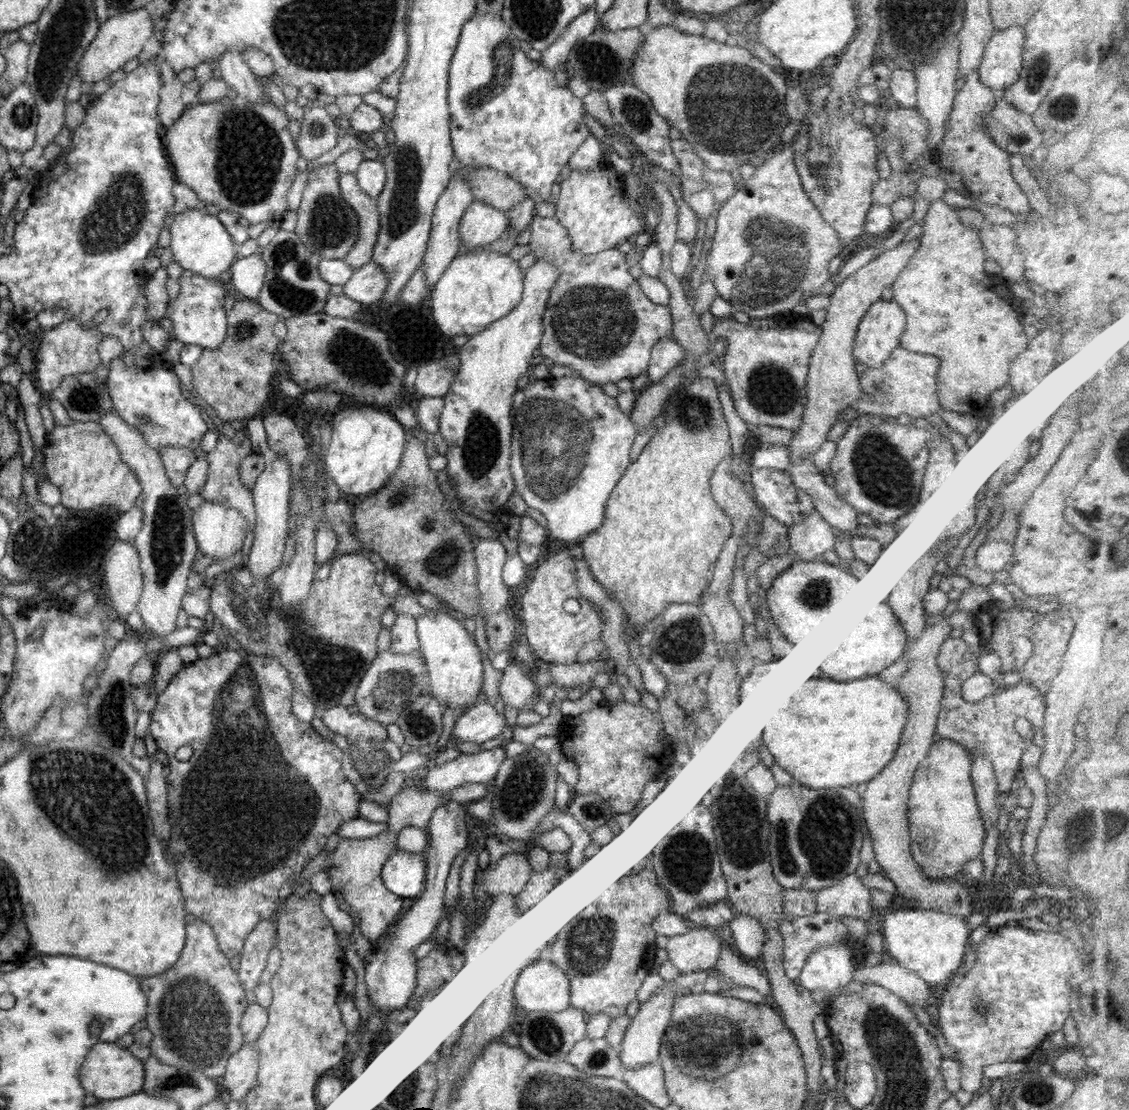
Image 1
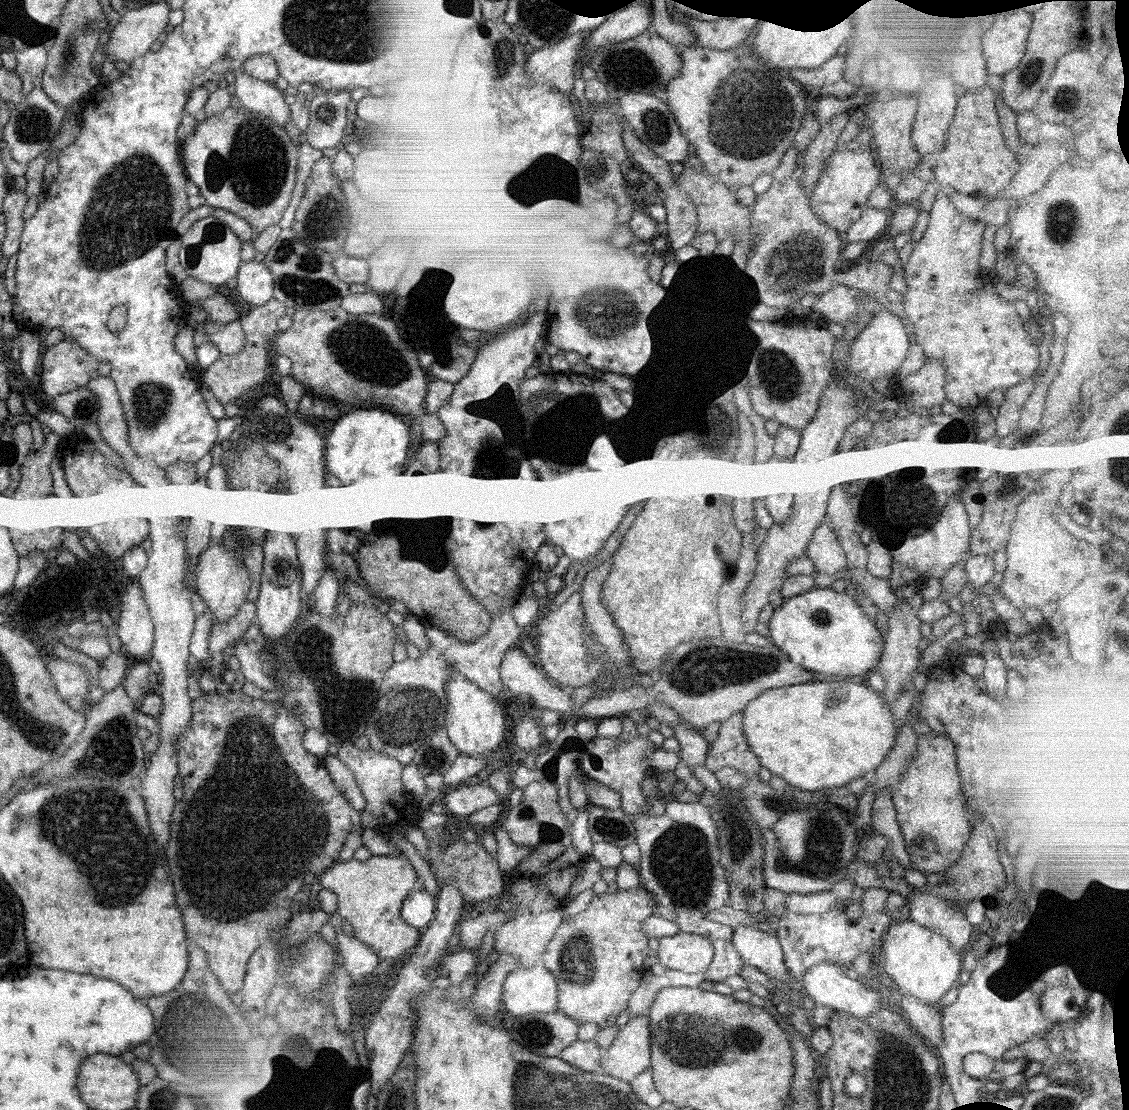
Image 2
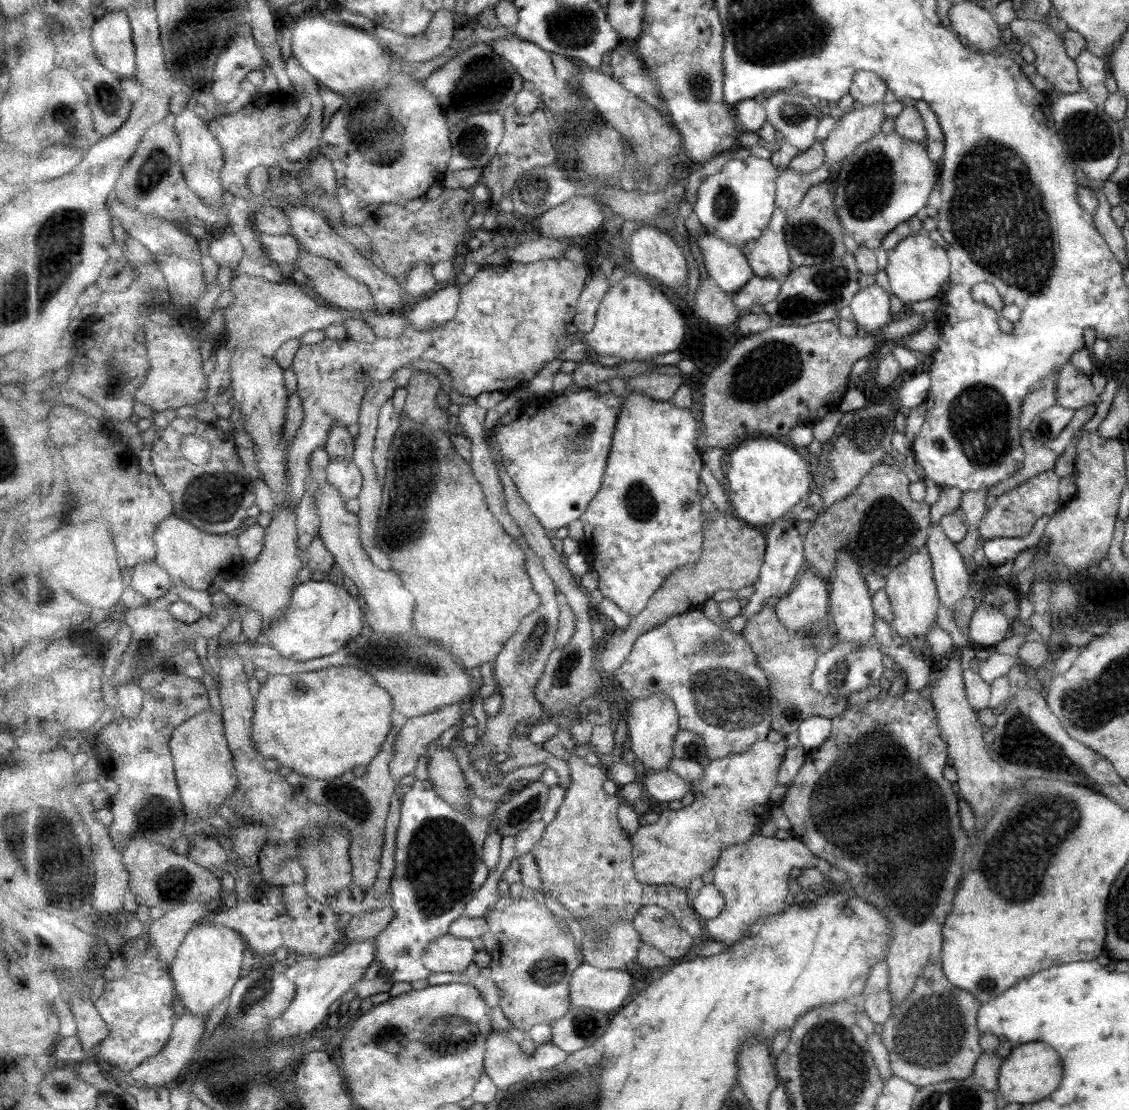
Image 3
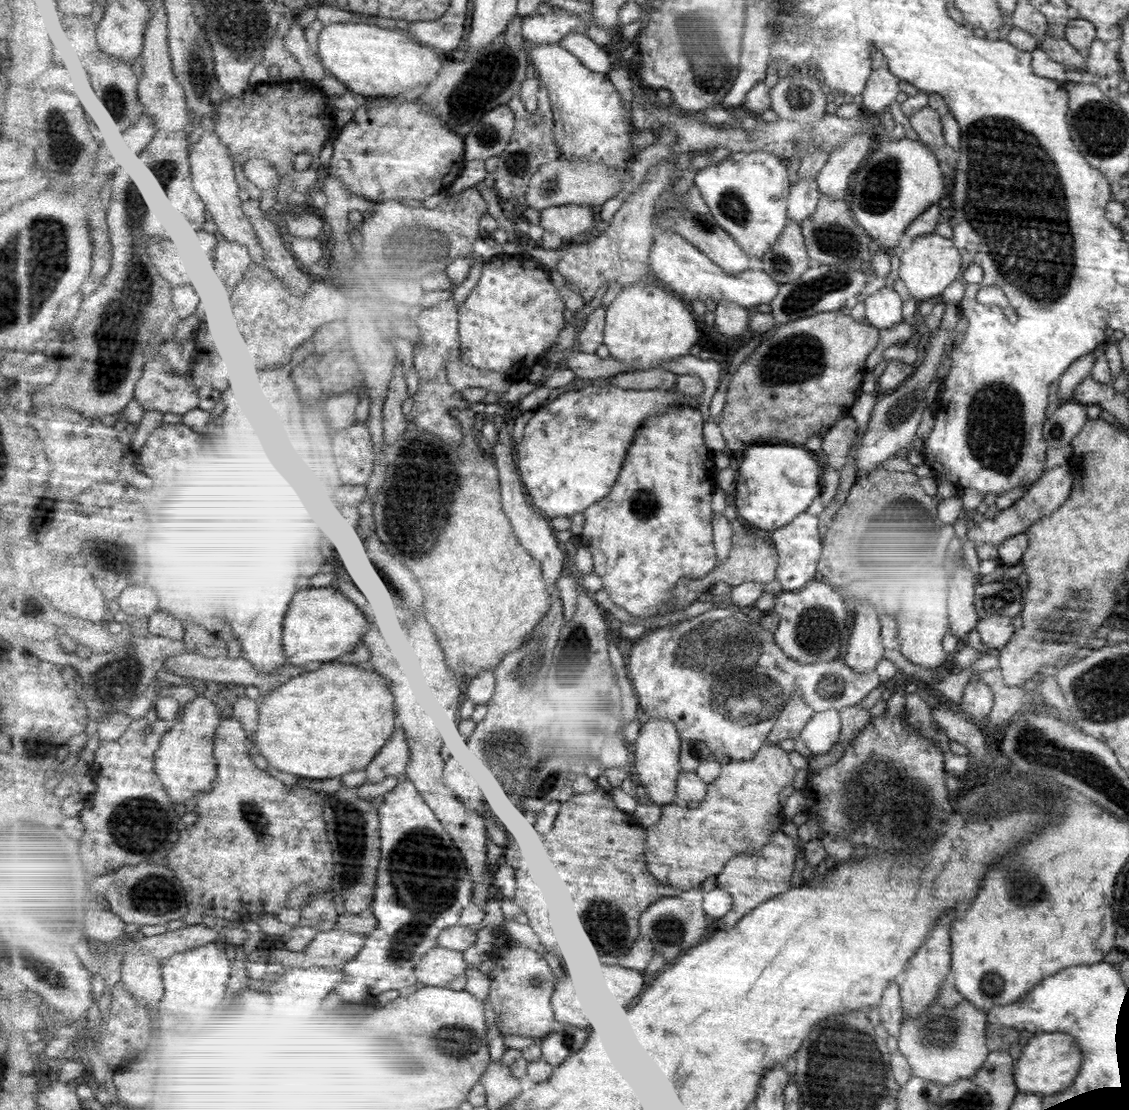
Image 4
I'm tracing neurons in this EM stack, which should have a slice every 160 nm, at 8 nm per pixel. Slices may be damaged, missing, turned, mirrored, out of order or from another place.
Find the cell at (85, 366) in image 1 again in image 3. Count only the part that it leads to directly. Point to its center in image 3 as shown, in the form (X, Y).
(1075, 391)

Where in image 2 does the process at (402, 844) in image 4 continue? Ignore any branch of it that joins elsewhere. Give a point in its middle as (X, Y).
(677, 848)

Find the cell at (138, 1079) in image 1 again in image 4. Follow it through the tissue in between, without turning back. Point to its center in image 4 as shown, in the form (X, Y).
(1048, 1064)

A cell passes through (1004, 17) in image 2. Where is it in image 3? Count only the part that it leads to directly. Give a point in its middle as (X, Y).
(113, 38)

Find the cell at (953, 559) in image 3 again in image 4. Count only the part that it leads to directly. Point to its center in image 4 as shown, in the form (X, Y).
(963, 614)

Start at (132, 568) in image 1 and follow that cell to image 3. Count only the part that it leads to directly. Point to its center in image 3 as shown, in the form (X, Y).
(987, 626)

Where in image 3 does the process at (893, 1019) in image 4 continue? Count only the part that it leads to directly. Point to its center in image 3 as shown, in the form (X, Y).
(877, 1007)

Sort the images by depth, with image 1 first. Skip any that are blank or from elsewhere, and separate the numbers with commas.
1, 2, 3, 4

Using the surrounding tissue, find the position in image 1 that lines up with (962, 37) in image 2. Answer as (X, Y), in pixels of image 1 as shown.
(961, 49)

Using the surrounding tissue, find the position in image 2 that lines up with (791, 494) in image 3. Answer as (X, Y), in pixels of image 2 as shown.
(336, 476)

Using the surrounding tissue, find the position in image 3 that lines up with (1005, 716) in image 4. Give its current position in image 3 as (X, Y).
(1000, 719)

